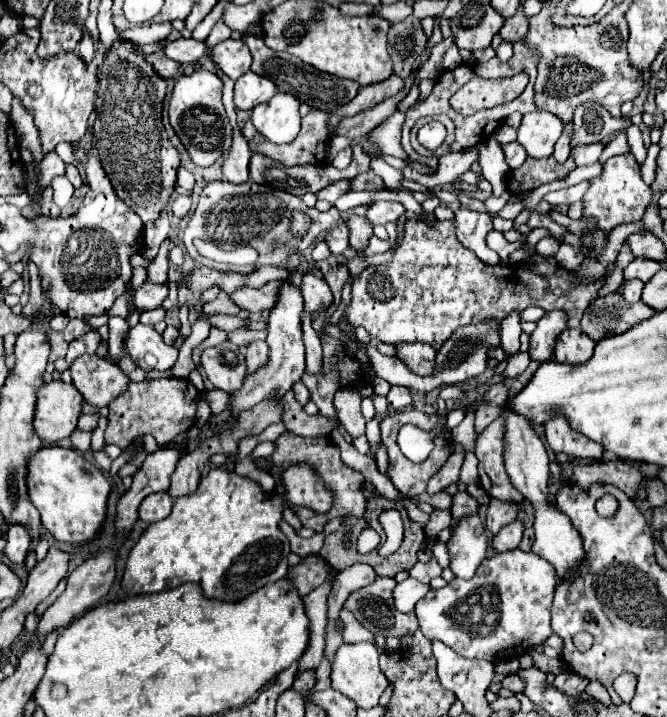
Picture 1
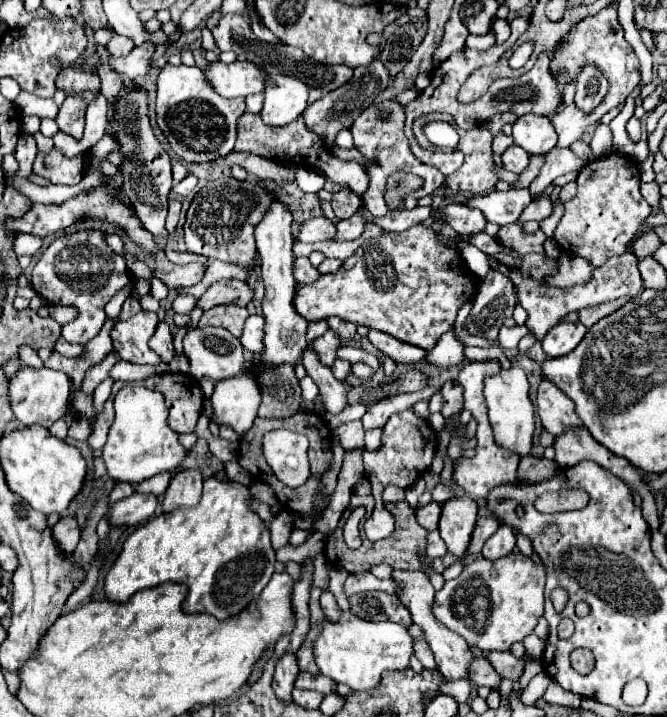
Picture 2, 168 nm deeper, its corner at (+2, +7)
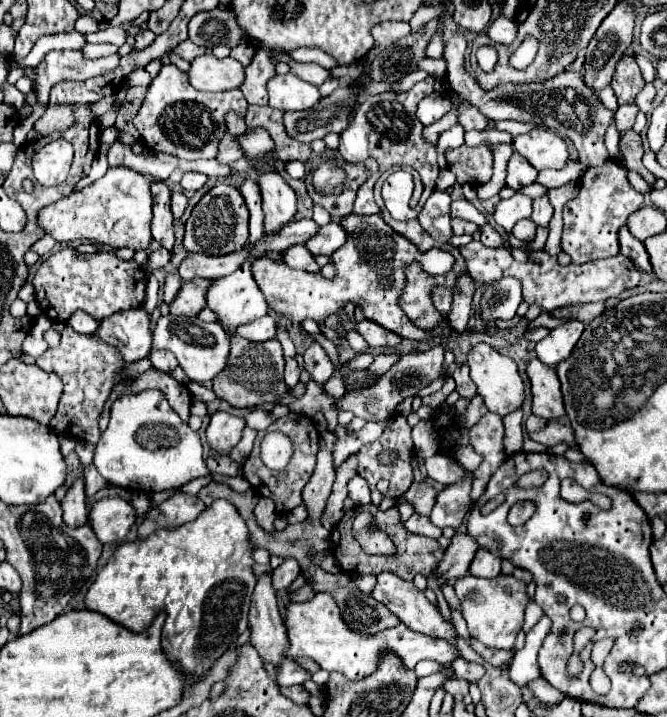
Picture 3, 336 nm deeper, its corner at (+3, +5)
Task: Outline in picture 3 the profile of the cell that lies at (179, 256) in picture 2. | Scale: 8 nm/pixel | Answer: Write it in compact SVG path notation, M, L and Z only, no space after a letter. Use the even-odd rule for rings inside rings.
M157 248L153 254L149 254L149 260L147 260L147 270L156 270L166 266L171 260L171 254L165 248Z

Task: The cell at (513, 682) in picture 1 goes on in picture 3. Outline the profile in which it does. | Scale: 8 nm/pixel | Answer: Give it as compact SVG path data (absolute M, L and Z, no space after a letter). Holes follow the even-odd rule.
M457 658L451 662L453 666L453 672L457 678L461 680L467 680L467 682L479 682L481 676L485 674L485 668L481 664L475 664L475 662L467 662L465 658Z

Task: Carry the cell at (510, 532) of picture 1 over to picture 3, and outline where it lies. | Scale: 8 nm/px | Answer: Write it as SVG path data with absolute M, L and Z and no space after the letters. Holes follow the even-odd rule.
M479 548L471 562L469 572L481 578L495 578L501 574L501 558L489 552L487 548Z

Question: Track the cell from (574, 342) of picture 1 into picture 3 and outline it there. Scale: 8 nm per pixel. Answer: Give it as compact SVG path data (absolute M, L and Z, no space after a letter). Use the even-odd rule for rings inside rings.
M569 320L561 326L553 328L549 332L549 336L539 340L537 346L535 346L535 352L537 352L539 360L547 366L555 366L557 362L565 360L571 354L577 340L581 338L583 330L585 330L583 322L577 322L577 320Z

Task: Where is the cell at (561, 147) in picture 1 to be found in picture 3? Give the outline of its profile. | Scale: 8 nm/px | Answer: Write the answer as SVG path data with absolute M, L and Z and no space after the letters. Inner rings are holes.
M543 194L539 198L533 198L533 214L531 214L531 220L537 226L545 226L545 224L549 224L551 216L553 216L553 206L549 204L547 194Z

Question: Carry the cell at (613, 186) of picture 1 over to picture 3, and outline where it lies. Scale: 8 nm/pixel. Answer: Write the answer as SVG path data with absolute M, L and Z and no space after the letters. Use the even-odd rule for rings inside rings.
M607 160L605 166L589 168L581 178L579 194L563 208L562 251L567 252L575 264L587 264L593 260L617 256L619 230L627 224L629 214L633 214L641 206L643 196L631 188L625 166Z

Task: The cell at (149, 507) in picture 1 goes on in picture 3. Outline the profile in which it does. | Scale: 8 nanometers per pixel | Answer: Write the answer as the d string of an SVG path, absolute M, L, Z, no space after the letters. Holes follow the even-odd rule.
M113 496L113 498L103 498L91 506L89 520L93 526L93 532L103 544L111 542L121 542L131 526L137 522L137 512L131 502Z

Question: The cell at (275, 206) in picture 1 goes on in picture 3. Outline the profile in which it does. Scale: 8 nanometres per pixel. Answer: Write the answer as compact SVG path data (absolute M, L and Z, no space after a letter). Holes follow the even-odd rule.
M215 184L193 208L187 224L185 224L185 240L183 246L187 252L201 252L207 256L219 256L219 254L231 254L245 246L249 238L249 210L241 196L241 192L235 186L229 184Z

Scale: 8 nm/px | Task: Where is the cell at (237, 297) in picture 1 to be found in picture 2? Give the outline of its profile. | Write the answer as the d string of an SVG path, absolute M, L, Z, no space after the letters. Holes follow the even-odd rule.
M218 280L208 286L208 290L198 298L196 306L202 310L210 310L218 304L236 304L246 306L252 300L252 290L244 280Z

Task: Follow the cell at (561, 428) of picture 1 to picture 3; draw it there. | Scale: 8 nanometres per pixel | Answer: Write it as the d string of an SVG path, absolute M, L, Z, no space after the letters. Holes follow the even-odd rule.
M533 358L527 366L527 376L531 380L533 392L533 414L543 418L545 422L565 416L561 386L555 368L549 368L541 364L539 358Z

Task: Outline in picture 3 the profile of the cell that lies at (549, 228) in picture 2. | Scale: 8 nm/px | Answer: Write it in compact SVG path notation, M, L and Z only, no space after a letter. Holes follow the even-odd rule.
M525 218L525 220L519 220L519 222L515 224L513 234L515 234L519 240L529 240L529 238L535 236L535 230L537 230L537 226L535 226L529 218Z

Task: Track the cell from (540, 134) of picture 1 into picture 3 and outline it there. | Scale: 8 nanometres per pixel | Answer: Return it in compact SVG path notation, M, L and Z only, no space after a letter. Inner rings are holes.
M543 126L533 128L527 134L515 136L513 148L523 158L527 158L527 162L533 164L537 170L543 170L543 168L559 170L569 160L565 142L553 130Z

